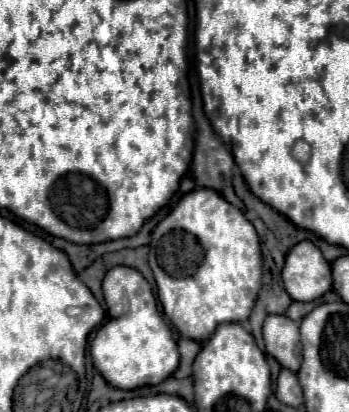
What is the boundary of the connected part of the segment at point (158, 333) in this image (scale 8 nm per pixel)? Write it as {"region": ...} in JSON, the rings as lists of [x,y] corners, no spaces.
{"region":[[[115,266],[105,274],[103,296],[109,308],[109,320],[91,340],[93,366],[119,390],[155,386],[169,378],[179,366],[179,350],[157,308],[151,284],[135,268]]]}

